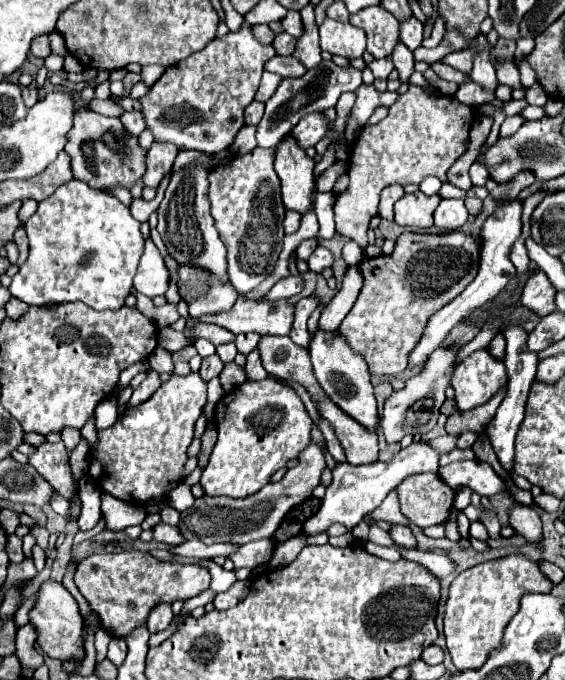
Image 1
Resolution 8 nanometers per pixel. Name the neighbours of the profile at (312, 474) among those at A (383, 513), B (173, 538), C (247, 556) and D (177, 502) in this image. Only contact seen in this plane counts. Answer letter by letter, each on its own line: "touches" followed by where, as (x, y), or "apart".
A: apart
B: touches (180, 533)
C: touches (255, 539)
D: touches (188, 507)

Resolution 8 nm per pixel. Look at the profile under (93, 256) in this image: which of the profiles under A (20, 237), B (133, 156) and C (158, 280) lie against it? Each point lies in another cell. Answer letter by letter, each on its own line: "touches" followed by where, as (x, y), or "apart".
A: touches (28, 245)
B: touches (90, 185)
C: touches (139, 258)

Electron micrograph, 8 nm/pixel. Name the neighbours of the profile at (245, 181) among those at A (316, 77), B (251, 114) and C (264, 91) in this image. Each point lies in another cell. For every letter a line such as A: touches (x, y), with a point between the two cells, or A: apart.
A: touches (267, 147)
B: apart
C: apart

